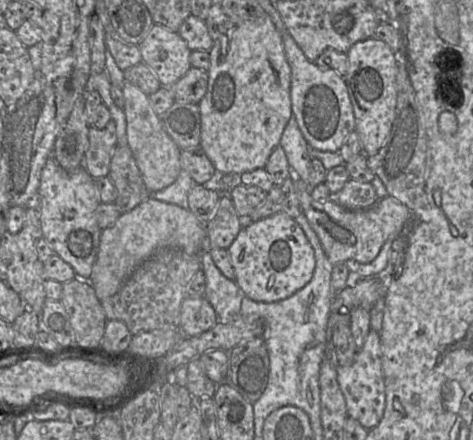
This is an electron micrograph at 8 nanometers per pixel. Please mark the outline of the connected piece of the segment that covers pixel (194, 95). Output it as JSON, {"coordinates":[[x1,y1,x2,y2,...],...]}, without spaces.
{"coordinates":[[192,66,183,77,169,88,175,101,198,105,206,94,207,87,207,71]]}

